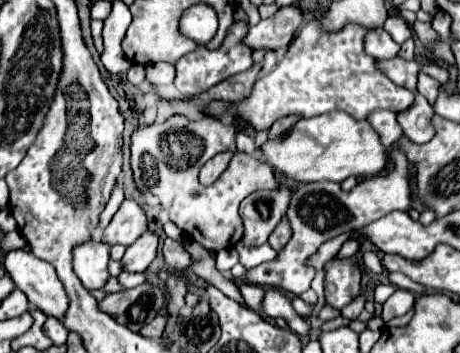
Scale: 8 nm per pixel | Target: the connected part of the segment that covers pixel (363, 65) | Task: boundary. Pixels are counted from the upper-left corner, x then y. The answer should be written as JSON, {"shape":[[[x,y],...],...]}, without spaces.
{"shape":[[[316,17],[300,29],[298,37],[290,43],[276,69],[270,75],[260,77],[246,99],[236,103],[210,101],[210,105],[204,107],[204,113],[214,119],[242,119],[254,131],[268,131],[274,121],[288,115],[310,119],[330,111],[346,111],[354,119],[362,121],[374,109],[388,109],[394,113],[406,111],[414,103],[416,93],[394,85],[378,69],[378,59],[364,51],[368,31],[368,27],[358,23],[348,23],[338,31],[326,31],[322,27],[322,17]]]}

